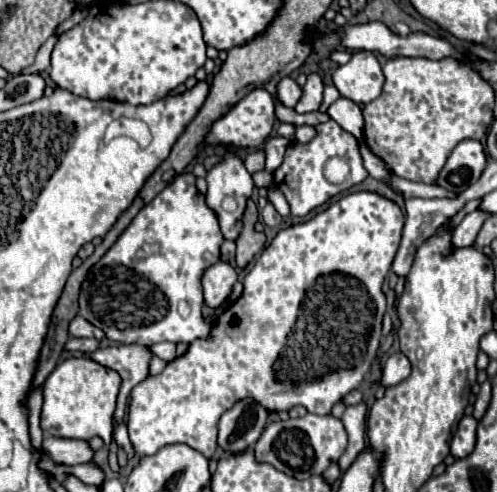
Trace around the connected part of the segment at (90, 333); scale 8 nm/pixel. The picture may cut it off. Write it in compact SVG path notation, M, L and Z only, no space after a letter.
M75 316L69 326L69 334L75 338L103 338L103 332L95 326L91 326L83 316Z

